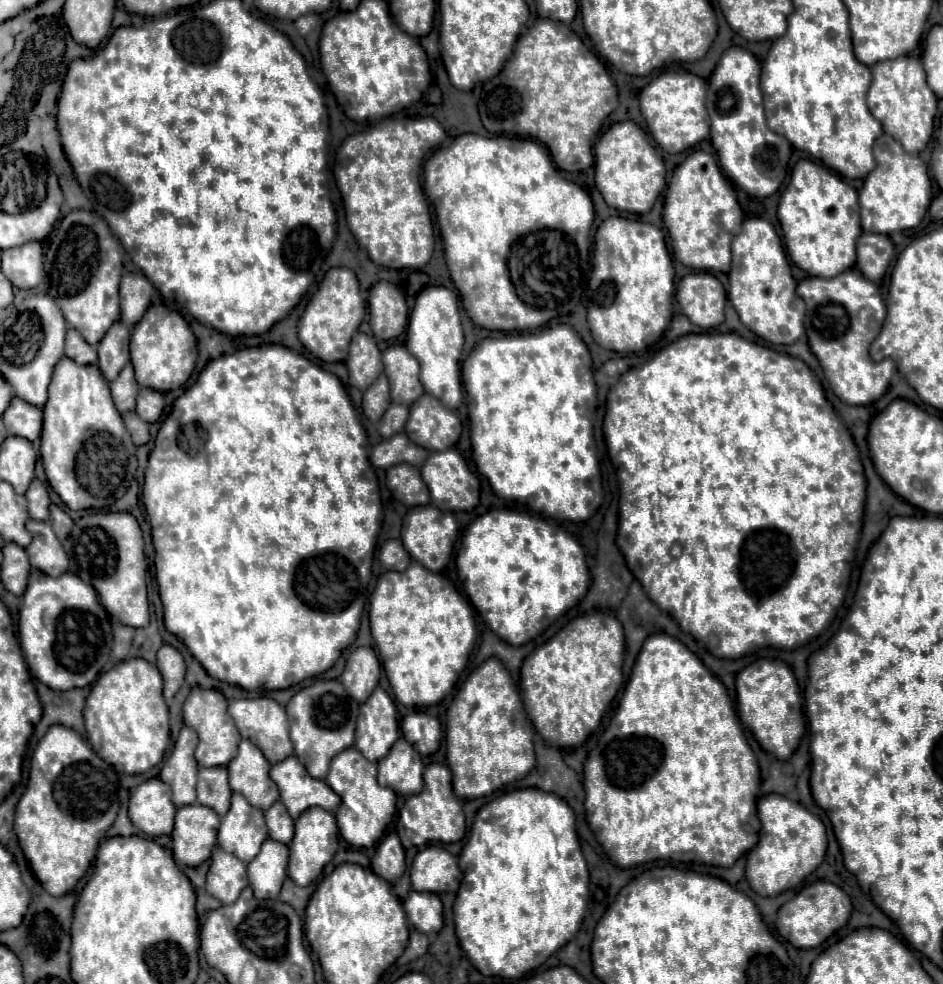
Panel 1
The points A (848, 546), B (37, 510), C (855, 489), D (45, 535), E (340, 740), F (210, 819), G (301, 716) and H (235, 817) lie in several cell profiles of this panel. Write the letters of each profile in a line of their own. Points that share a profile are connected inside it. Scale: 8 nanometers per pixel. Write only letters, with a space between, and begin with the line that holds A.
A C
B
D
E G
F
H

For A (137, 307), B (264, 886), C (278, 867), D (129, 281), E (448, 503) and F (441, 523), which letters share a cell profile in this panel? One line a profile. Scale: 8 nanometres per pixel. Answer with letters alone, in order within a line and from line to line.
A D
B C
E
F

